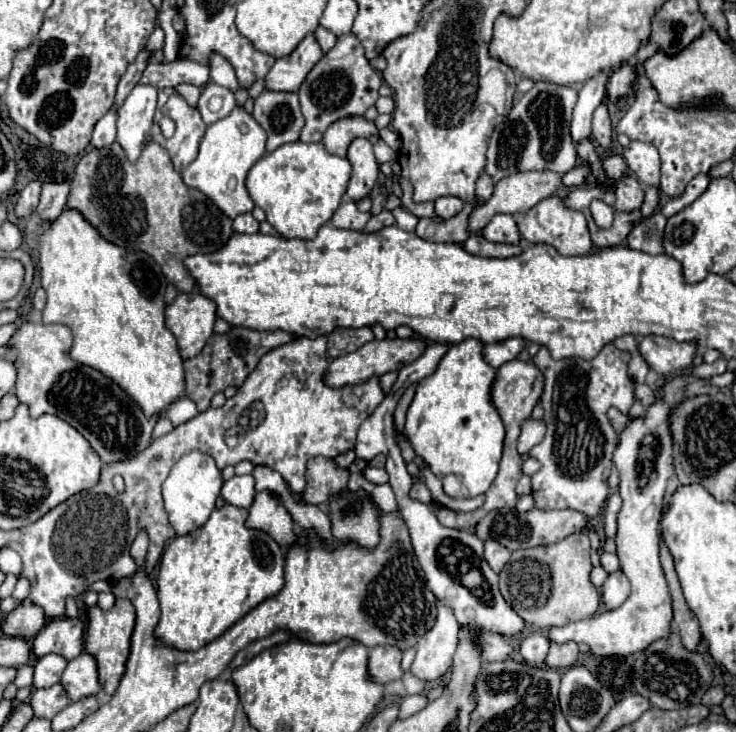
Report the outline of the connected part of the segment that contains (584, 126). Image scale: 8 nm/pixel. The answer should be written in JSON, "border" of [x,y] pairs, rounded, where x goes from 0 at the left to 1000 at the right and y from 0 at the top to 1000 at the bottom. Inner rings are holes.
{"border":[[[815,97],[802,111],[791,116],[785,124],[785,141],[780,146],[780,163],[777,163],[777,190],[785,195],[791,187],[802,187],[802,165],[807,149],[821,138],[823,133],[823,111],[829,100]]]}

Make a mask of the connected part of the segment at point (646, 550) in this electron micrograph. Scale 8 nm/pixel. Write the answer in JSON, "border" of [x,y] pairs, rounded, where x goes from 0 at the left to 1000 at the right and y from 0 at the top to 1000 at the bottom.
{"border":[[[916,512],[910,523],[891,537],[894,551],[880,559],[875,572],[859,572],[851,586],[842,592],[842,605],[834,616],[834,635],[842,646],[840,673],[845,679],[845,695],[840,701],[840,764],[845,783],[856,791],[859,810],[856,816],[834,835],[810,837],[793,848],[777,848],[766,857],[747,857],[742,870],[758,881],[780,876],[802,881],[807,895],[829,898],[829,895],[856,895],[878,887],[886,876],[897,870],[908,870],[913,851],[913,821],[908,810],[908,799],[902,791],[902,780],[894,761],[894,717],[899,706],[899,687],[905,679],[905,663],[913,643],[913,597],[908,564],[910,556],[921,548],[943,540],[962,537],[967,526],[962,518],[927,515]]]}

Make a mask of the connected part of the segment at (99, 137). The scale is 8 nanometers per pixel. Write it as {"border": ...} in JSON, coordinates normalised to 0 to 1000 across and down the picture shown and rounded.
{"border":[[[149,149],[147,157],[141,157],[128,173],[128,184],[122,195],[128,204],[139,204],[139,201],[152,198],[155,190],[158,190],[158,152]]]}

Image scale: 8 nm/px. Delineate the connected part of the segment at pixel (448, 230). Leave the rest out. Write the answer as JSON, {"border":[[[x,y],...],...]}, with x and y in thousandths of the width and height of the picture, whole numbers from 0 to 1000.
{"border":[[[630,280],[630,286],[606,302],[590,302],[590,299],[571,299],[565,307],[565,321],[571,327],[584,327],[590,332],[630,332],[633,318],[633,296],[647,280]]]}

